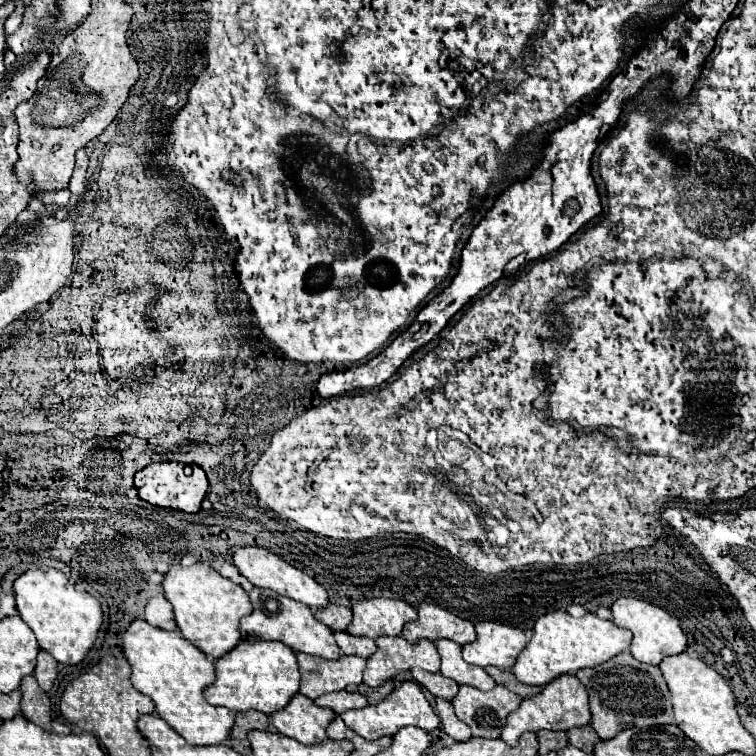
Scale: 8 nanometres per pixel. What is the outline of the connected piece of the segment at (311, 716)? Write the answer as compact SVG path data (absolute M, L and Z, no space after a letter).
M297 694L291 696L285 708L271 714L271 722L279 734L295 738L301 744L315 744L327 738L325 728L333 716L331 708L321 708L307 696Z

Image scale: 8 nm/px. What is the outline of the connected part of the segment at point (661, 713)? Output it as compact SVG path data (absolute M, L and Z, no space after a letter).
M621 652L599 666L583 668L575 676L587 688L589 694L589 708L591 708L589 724L603 740L613 738L617 732L621 732L621 728L631 726L647 728L655 724L673 722L669 690L661 676L661 670L657 666L635 660L629 652Z

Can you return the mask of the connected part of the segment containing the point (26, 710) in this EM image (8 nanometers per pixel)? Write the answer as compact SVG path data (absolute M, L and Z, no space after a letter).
M25 676L19 686L21 698L21 714L43 730L51 730L51 704L49 696L39 688L33 676Z

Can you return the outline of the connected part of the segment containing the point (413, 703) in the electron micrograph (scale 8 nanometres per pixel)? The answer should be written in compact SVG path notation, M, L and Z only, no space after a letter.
M413 680L401 682L401 686L397 686L389 696L381 698L379 704L369 704L367 708L347 710L341 714L341 718L353 732L357 732L359 736L363 736L367 740L381 738L381 736L393 736L393 732L397 732L397 728L401 728L401 726L417 726L425 732L433 732L439 726L439 716L435 714L435 710L427 702L425 694L421 692L421 686Z

